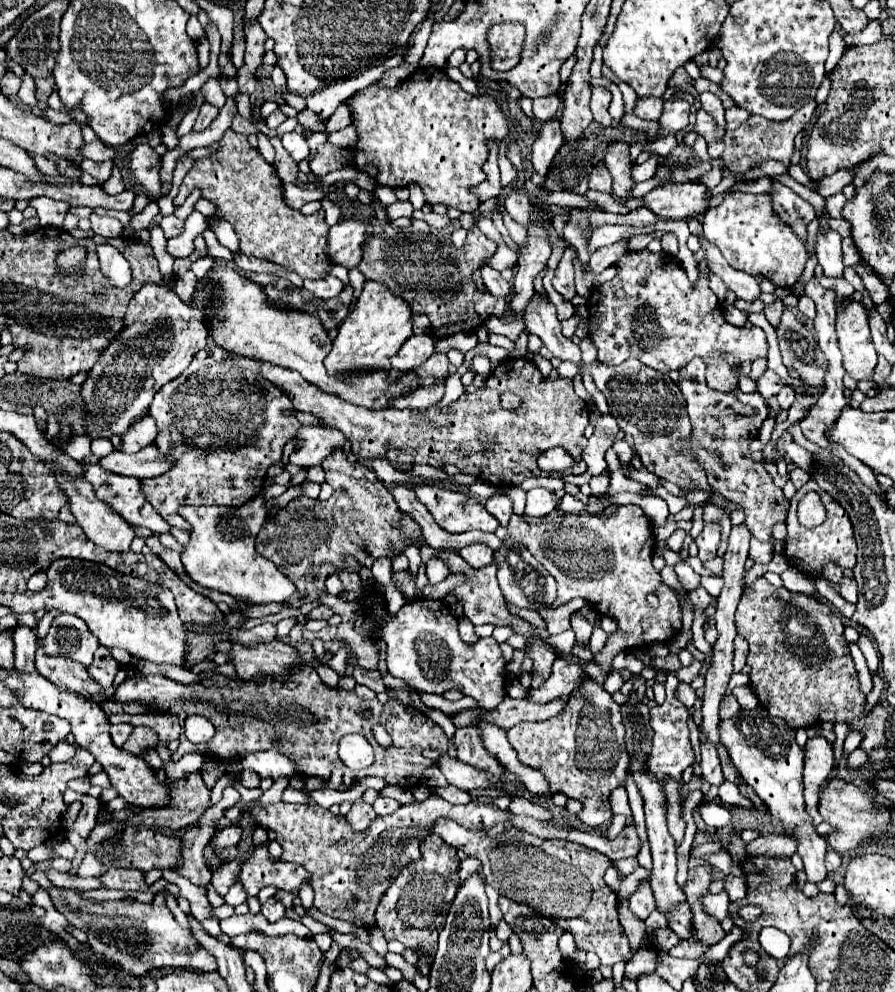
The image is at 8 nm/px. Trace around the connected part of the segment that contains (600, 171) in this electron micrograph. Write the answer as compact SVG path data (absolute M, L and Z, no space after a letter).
M599 163L599 165L593 169L591 177L589 177L589 189L603 191L603 193L611 193L611 183L613 183L613 179L611 179L609 171L605 169L603 163Z

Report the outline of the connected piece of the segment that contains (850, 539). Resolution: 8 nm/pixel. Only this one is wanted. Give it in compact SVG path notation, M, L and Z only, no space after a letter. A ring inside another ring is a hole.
M807 483L803 489L799 489L797 495L791 499L791 507L789 507L789 515L787 515L787 539L785 539L785 557L795 563L793 567L799 569L803 575L809 573L811 577L821 575L821 571L827 563L837 563L841 569L853 569L855 553L857 553L857 545L855 545L855 537L853 537L853 527L849 523L849 517L845 515L845 509L831 495L825 495L825 491L817 491L817 487L813 487L813 483ZM809 491L819 493L819 497L825 505L825 511L827 511L825 521L813 529L801 527L801 523L797 521L797 503Z

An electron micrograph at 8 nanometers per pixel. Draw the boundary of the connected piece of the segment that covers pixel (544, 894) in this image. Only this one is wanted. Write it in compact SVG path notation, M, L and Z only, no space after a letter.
M437 817L431 833L439 835L447 845L477 857L483 865L481 873L491 887L517 903L541 911L541 915L561 929L573 933L577 949L597 953L603 965L613 967L633 957L627 935L619 925L617 895L603 881L605 869L609 869L609 859L603 853L569 841L543 841L513 827L505 831L505 835L489 837L487 831L467 831L449 817Z

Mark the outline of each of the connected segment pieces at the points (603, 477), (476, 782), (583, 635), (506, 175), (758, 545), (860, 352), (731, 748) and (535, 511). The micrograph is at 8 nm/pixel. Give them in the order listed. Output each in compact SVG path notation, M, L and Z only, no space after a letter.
M603 471L601 475L593 477L589 485L591 485L591 493L603 493L603 491L607 491L607 487L609 487L609 471Z
M423 751L425 757L437 763L445 779L463 789L463 791L473 791L473 789L485 789L487 787L487 775L485 771L477 771L475 767L469 767L467 763L461 763L459 759L449 757L447 753L437 753L437 751Z
M571 615L571 627L573 627L573 631L575 631L579 643L589 641L589 637L591 637L591 633L593 633L593 627L591 627L583 617L579 617L579 615Z
M507 157L498 158L501 186L508 186L516 177L517 170Z
M754 536L751 537L749 557L754 562L770 562L772 559L773 545L767 542L761 542Z
M837 297L837 343L843 353L843 367L855 379L873 377L877 353L871 341L869 315L865 307L851 297Z
M757 707L753 711L739 711L731 719L719 721L719 743L727 747L729 757L737 771L741 773L743 781L755 789L755 793L763 799L769 813L783 823L785 827L795 829L795 839L799 841L799 855L805 865L807 881L821 883L827 877L825 869L825 853L827 841L815 831L811 825L811 817L805 811L803 801L803 753L795 741L795 731L787 727L783 719L777 719L765 711L765 707Z
M531 489L527 491L527 507L525 513L529 517L541 517L551 513L557 507L557 501L565 495L564 490Z

